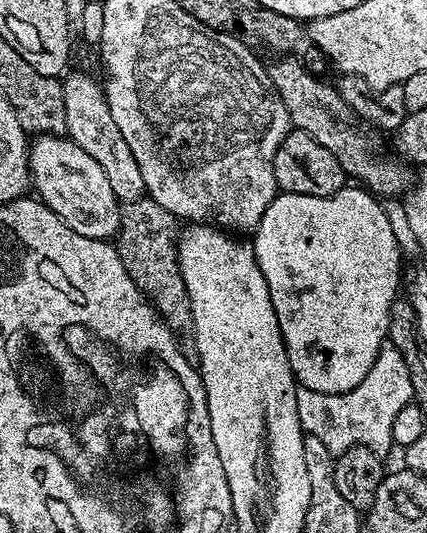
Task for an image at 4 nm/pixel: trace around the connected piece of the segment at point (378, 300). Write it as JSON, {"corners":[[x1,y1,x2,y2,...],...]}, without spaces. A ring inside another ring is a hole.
{"corners":[[345,187,341,191,337,191,328,197,318,197,317,195,297,195,296,193,280,192,273,199,273,203,269,203,269,207,265,211,265,215,261,215,261,223,253,231,253,248,255,250,255,258,261,267,261,275,265,275,265,283,269,287,269,299,273,303,273,311,277,315,277,323,281,327,281,335,285,343,285,351,289,355,289,367,295,372,295,380,302,388,309,391,321,391,322,393,348,393,353,391,353,387,357,387,357,383,361,383,361,379,365,379,365,375,369,375,369,367,373,367,373,363,379,354,379,348,388,340,387,328,389,327,389,311,392,303,397,300,398,291,401,289,401,277,399,281,399,257,401,258,401,250,397,239,393,239,393,227,389,227,389,219,385,215,382,204,366,188,355,187,359,189,351,189,352,187]]}

